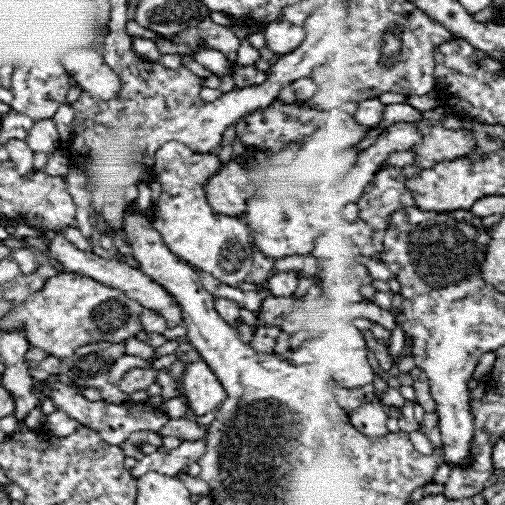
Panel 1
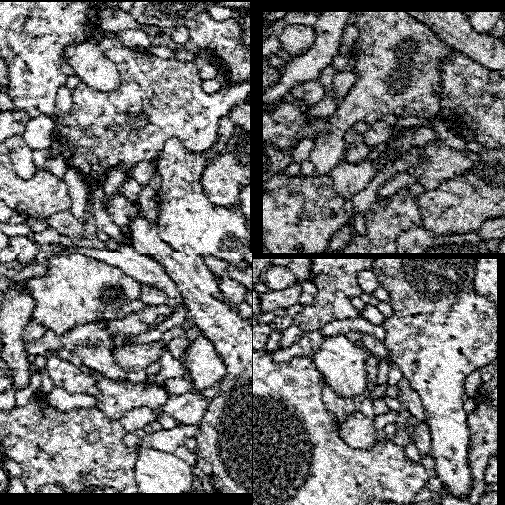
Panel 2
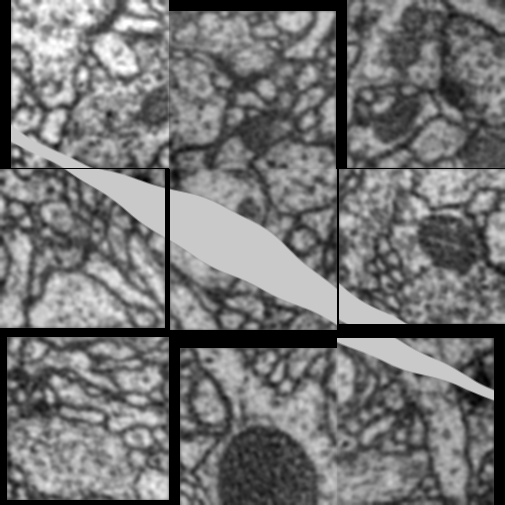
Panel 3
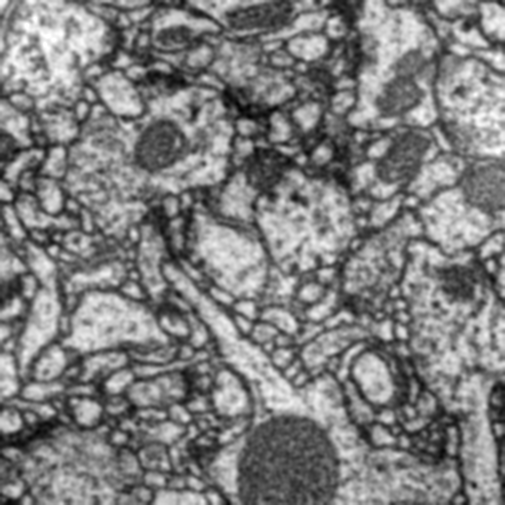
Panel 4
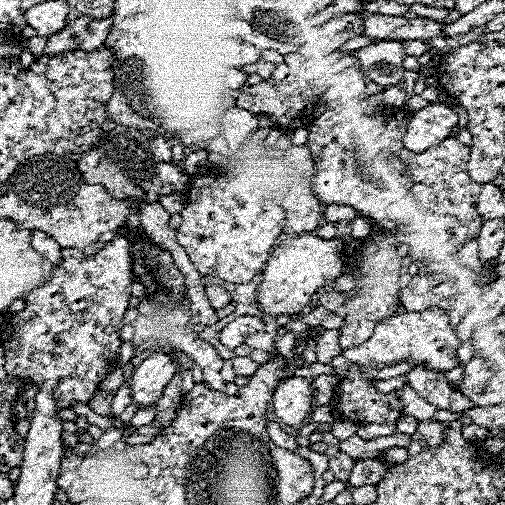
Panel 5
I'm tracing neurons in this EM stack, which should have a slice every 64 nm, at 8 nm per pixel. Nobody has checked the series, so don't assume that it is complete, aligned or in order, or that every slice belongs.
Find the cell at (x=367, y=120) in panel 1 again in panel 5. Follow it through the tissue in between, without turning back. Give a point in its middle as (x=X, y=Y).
(x=160, y=149)

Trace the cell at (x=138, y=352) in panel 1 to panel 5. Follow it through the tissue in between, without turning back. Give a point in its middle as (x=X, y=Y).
(x=431, y=386)

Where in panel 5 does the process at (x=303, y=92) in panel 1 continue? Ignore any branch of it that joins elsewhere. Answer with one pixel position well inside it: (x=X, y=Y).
(x=237, y=124)

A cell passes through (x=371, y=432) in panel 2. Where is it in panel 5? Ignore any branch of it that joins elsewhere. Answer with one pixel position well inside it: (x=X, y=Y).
(x=141, y=435)

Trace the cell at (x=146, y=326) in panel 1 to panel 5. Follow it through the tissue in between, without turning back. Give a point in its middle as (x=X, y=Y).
(x=378, y=269)

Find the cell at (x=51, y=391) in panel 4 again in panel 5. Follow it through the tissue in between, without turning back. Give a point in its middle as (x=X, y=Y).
(x=493, y=417)

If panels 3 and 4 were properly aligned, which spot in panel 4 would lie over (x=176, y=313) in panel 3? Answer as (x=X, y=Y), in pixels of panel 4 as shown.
(x=204, y=323)

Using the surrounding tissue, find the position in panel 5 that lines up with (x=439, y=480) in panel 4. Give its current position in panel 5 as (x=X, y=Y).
(x=81, y=480)

